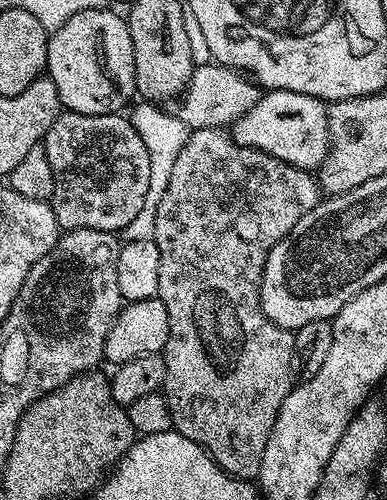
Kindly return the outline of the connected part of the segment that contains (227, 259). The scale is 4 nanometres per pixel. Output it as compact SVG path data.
M197 127L189 130L186 145L182 145L182 153L178 153L178 161L174 161L174 169L170 169L170 181L166 181L166 189L162 193L162 197L158 201L158 209L154 213L154 233L152 240L158 245L158 298L162 301L162 305L166 305L166 317L170 317L170 333L168 340L162 352L164 356L164 364L166 365L166 377L164 378L164 386L162 394L166 397L166 405L170 405L170 417L172 418L172 430L177 431L182 437L190 437L190 441L200 444L213 461L221 467L227 475L232 475L236 479L255 480L260 474L260 462L262 461L262 453L266 449L266 441L270 437L270 429L274 429L274 421L278 417L278 409L282 409L282 401L286 401L286 397L292 392L294 386L294 376L292 374L292 362L294 361L294 334L286 330L284 327L274 325L274 321L270 321L270 317L266 317L266 313L260 304L260 286L262 285L262 273L266 269L266 257L270 257L270 249L274 249L274 245L278 245L278 241L282 241L282 237L286 237L286 233L290 233L290 229L294 229L294 225L298 225L298 221L302 217L306 217L306 213L310 213L310 209L314 209L322 201L322 192L317 179L311 170L303 167L295 167L286 161L278 161L278 157L262 153L253 147L246 145L238 145L238 141L234 141L231 134L227 130L218 127Z

